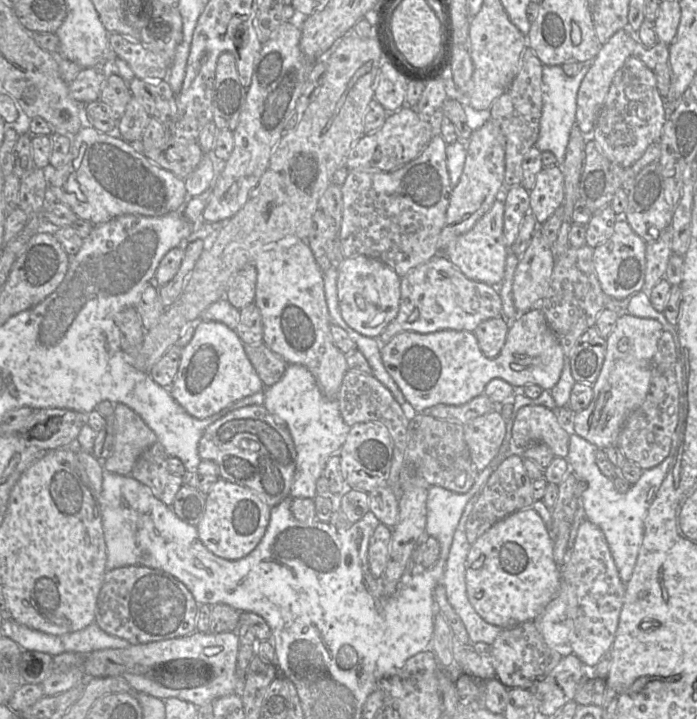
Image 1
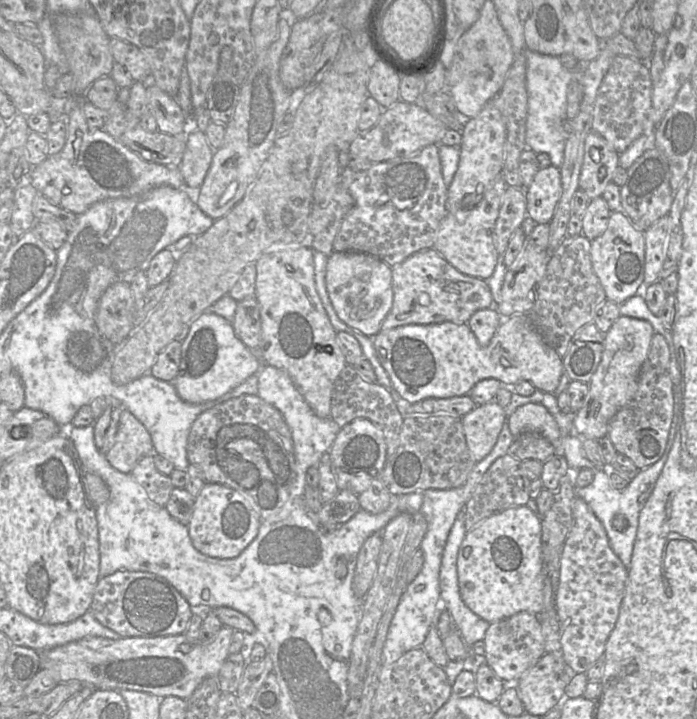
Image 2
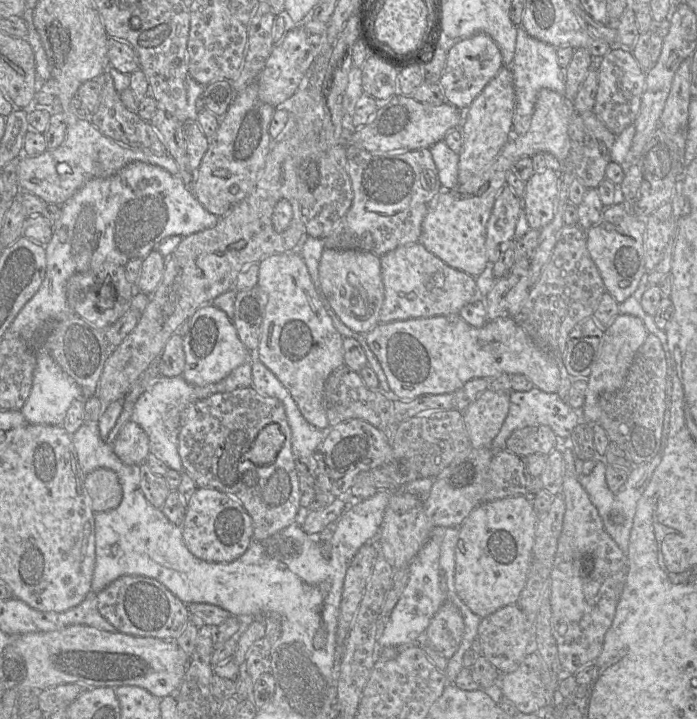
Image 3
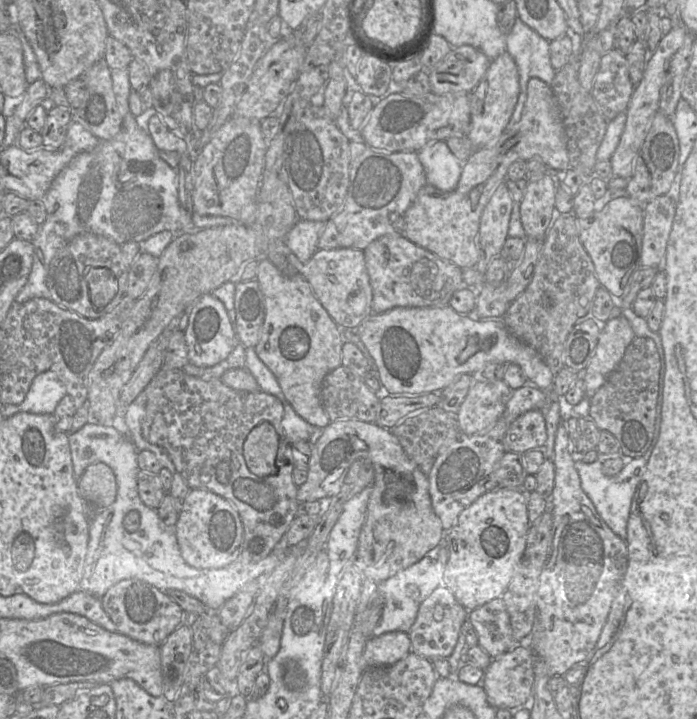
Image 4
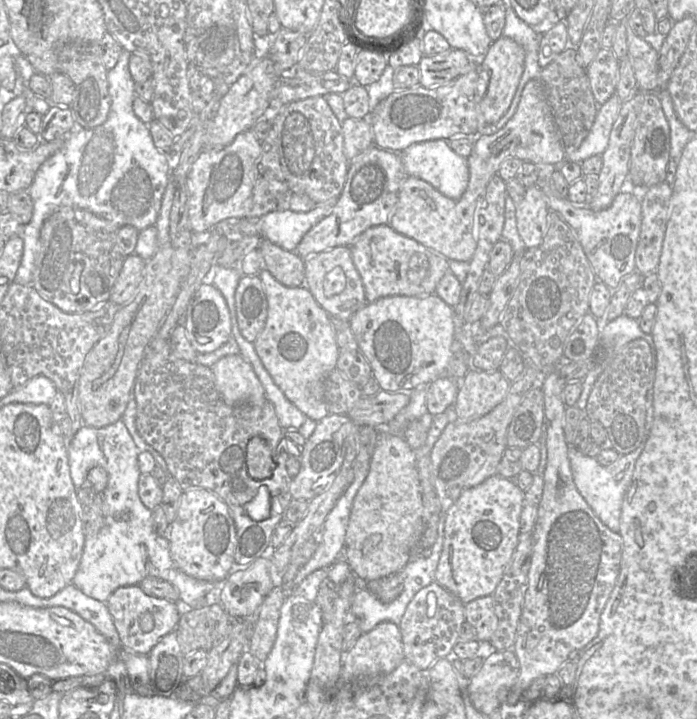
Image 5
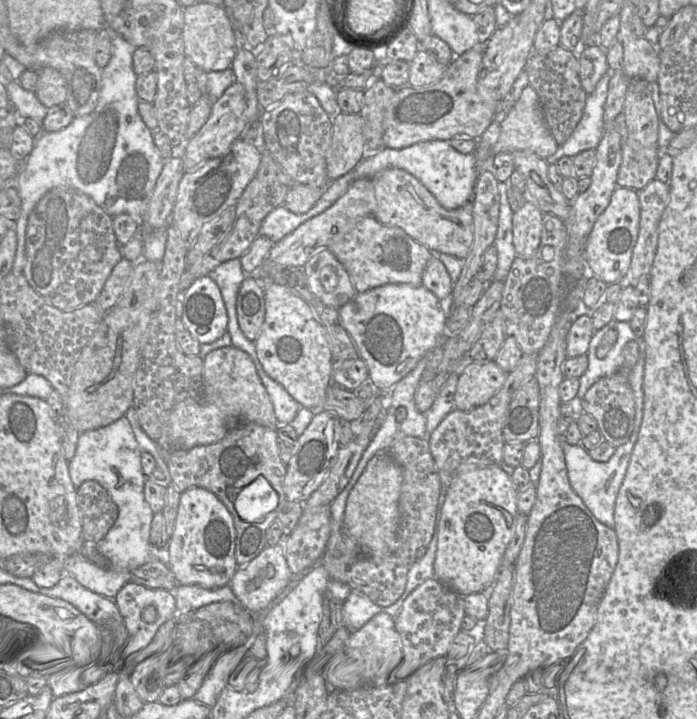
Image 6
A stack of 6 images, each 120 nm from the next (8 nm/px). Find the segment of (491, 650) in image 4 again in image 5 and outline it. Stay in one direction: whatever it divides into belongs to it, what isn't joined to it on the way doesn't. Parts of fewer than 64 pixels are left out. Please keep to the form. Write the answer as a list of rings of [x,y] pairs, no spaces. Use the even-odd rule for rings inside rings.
[[[492,595],[482,596],[466,603],[465,618],[476,628],[476,638],[484,644],[489,644],[498,624]]]

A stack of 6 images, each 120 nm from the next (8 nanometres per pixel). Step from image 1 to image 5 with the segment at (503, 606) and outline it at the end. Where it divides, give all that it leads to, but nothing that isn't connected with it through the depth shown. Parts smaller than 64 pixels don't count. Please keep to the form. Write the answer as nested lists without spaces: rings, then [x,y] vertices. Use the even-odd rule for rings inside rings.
[[[498,474],[464,490],[445,515],[443,549],[435,572],[435,581],[464,604],[482,596],[492,595],[518,545],[523,506],[524,491],[514,480]]]

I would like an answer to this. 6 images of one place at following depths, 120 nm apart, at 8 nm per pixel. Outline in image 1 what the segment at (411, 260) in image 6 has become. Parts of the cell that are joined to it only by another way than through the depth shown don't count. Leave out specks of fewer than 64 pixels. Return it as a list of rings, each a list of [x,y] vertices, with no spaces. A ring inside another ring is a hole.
[[[439,252],[401,277],[398,314],[385,327],[378,340],[385,344],[402,331],[421,334],[444,329],[473,332],[481,322],[497,317],[502,317],[502,301],[498,291],[484,282],[467,278]]]

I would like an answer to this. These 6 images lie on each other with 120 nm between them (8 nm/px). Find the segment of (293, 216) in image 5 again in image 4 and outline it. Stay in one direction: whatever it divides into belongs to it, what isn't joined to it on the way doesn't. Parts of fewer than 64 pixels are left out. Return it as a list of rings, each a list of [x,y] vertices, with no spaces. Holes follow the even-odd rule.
[[[299,219],[286,235],[284,244],[300,262],[307,262],[318,250],[318,240],[325,223]]]

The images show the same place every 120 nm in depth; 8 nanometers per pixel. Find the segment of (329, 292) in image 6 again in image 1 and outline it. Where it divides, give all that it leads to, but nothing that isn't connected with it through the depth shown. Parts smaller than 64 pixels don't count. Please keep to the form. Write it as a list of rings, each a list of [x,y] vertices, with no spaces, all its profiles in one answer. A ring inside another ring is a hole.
[[[365,255],[344,258],[337,267],[337,294],[344,321],[362,335],[378,338],[397,316],[401,277],[387,264]]]

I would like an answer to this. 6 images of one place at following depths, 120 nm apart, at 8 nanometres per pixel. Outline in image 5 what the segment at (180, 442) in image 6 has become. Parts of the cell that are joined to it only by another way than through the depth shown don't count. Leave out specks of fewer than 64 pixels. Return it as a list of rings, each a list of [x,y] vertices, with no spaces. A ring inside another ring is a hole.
[[[240,354],[220,358],[211,371],[226,404],[262,406],[267,402],[264,388],[251,364]]]

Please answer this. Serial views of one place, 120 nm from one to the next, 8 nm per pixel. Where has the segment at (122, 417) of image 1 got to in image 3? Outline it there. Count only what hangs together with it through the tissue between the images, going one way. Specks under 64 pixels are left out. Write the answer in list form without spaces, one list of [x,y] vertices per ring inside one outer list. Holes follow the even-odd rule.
[[[132,420],[122,425],[112,444],[112,448],[121,462],[129,466],[140,466],[146,461],[150,453],[147,434]]]

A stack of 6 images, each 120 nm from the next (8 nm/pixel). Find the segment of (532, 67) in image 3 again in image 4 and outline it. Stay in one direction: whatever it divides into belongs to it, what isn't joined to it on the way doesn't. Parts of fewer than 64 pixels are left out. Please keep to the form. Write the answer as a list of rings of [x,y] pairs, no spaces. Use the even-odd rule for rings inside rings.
[[[519,17],[506,36],[506,51],[512,56],[518,67],[520,93],[505,131],[511,131],[521,119],[527,100],[529,80],[537,77],[549,85],[553,81],[556,70],[551,64],[549,44],[550,41],[527,26]]]

